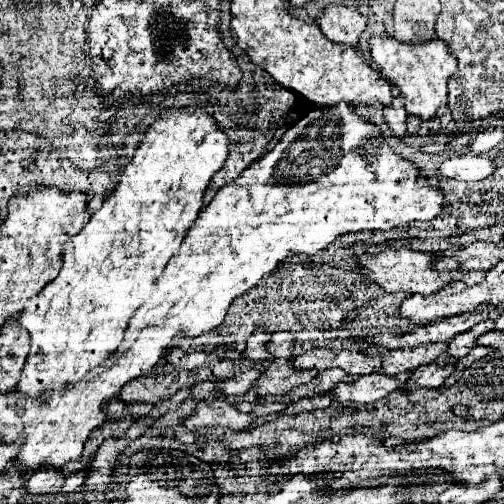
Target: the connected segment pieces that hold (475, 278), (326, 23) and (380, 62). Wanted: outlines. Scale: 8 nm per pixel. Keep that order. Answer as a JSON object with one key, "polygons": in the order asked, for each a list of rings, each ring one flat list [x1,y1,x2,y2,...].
{"polygons":[[[386,248,380,254,362,254,358,256,358,262,362,266,362,272,374,280,384,292,408,292,408,294,422,294,428,296,440,288,444,288,444,284,450,284,454,280,462,280,468,286,473,286,484,281,485,271,470,271,462,269,438,271,434,268,434,262,438,260,436,254,430,252,420,252,420,250,412,250,412,248]],[[340,4,328,6,318,20,328,40,336,44,348,44,348,46,358,46,358,40,366,28,366,22,368,20,360,12]],[[374,36,370,40,370,54,380,68,380,74,404,94,408,114,430,120,436,116,438,108,446,106,448,80,456,76,456,58,450,56,452,52,442,40,434,38,426,44,402,44,390,36]]]}

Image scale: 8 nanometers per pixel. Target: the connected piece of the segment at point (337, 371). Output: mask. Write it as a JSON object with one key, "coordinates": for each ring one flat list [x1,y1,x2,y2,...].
{"coordinates":[[330,368,324,369,323,371,319,371,317,375,317,381,314,383,310,382,307,387,305,385,305,389,313,391,313,396,318,393,327,393,338,384,338,382,344,382,344,380,354,380,354,376,348,376,344,370,341,368]]}

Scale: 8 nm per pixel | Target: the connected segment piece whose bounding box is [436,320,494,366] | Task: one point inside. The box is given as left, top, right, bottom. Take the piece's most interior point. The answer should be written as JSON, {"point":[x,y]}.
{"point":[459,346]}

